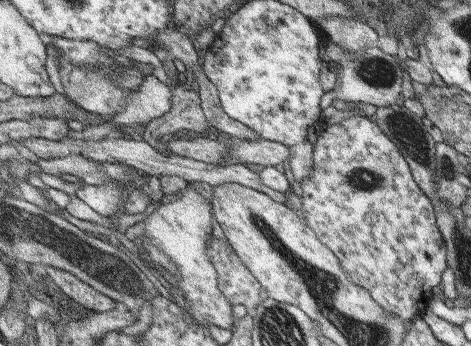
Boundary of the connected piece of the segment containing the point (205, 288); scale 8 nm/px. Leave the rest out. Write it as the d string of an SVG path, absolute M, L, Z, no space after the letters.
M194 190L184 192L179 198L159 199L143 220L143 236L153 238L156 248L165 252L176 265L178 275L173 275L177 287L172 287L170 295L175 305L187 312L198 324L209 324L232 330L234 319L231 319L231 304L220 292L217 272L207 259L209 233L211 233L210 203Z

